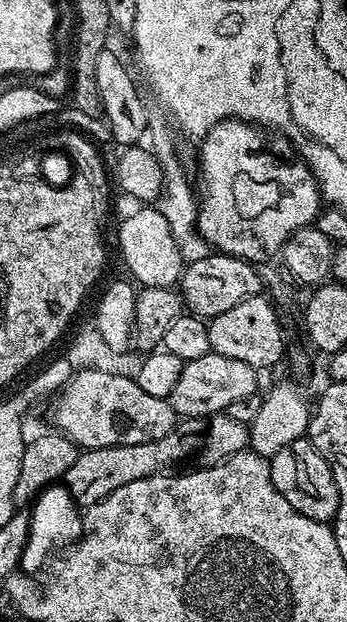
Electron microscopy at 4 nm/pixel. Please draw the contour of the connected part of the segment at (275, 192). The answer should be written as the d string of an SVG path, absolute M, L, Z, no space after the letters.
M227 118L221 120L212 127L208 133L200 140L201 143L201 191L199 187L199 202L197 203L197 229L202 239L209 244L214 252L223 255L234 255L236 259L245 259L248 263L261 265L264 259L269 259L280 252L281 247L289 240L289 236L293 235L299 229L316 224L317 218L323 211L323 200L321 191L317 188L317 178L314 177L313 171L303 161L292 163L289 159L280 159L277 155L265 151L265 139L260 135L262 132L258 130L252 123L246 123L240 119Z

